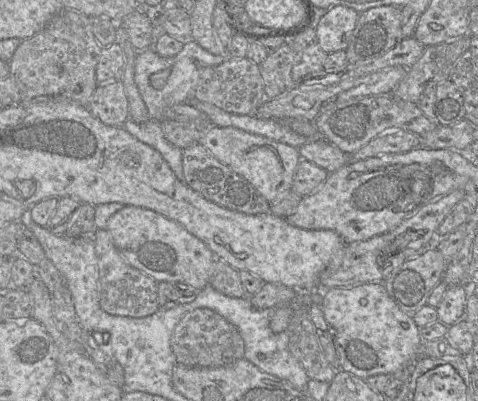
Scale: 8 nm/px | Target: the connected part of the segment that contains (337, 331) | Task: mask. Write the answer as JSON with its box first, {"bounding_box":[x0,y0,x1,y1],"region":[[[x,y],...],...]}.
{"bounding_box":[321,282,424,379],"region":[[[382,282],[325,289],[321,295],[321,307],[324,318],[333,332],[340,369],[345,372],[362,379],[378,374],[392,376],[403,367],[416,362],[422,356],[424,341],[420,336],[420,328],[414,322],[412,316],[402,311],[391,299]]]}

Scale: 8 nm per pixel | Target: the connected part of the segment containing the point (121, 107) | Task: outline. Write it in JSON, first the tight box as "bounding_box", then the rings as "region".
{"bounding_box":[87,80,129,127],"region":[[[116,80],[99,85],[87,109],[105,125],[122,127],[129,119],[129,104],[122,82]]]}

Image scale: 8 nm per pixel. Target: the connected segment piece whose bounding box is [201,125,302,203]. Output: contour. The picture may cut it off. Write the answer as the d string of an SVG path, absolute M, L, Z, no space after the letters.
M210 126L202 138L201 144L219 161L230 167L235 173L244 177L269 203L281 193L291 191L295 170L302 160L298 148L234 127Z

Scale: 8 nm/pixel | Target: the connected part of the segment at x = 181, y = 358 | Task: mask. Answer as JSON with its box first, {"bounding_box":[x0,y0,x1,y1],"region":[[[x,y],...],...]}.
{"bounding_box":[171,308,245,368],"region":[[[197,308],[187,312],[175,326],[171,349],[176,363],[188,367],[214,368],[244,358],[245,345],[235,325],[212,309]]]}

